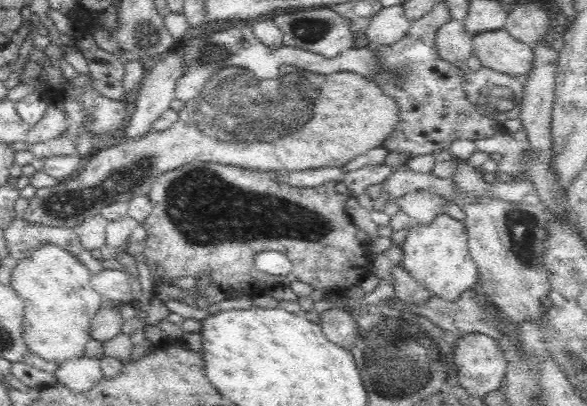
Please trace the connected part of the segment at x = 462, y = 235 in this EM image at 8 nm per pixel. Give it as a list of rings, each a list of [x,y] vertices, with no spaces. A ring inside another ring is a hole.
[[[442,213],[432,223],[413,223],[402,245],[402,266],[433,295],[456,301],[464,291],[479,286],[478,266],[470,255],[468,234],[462,220]]]

